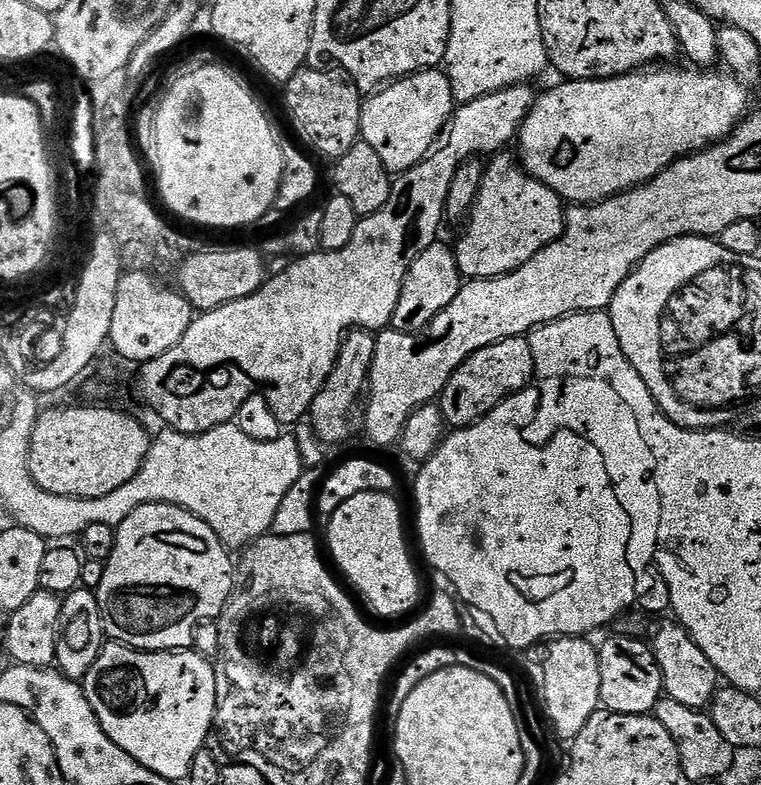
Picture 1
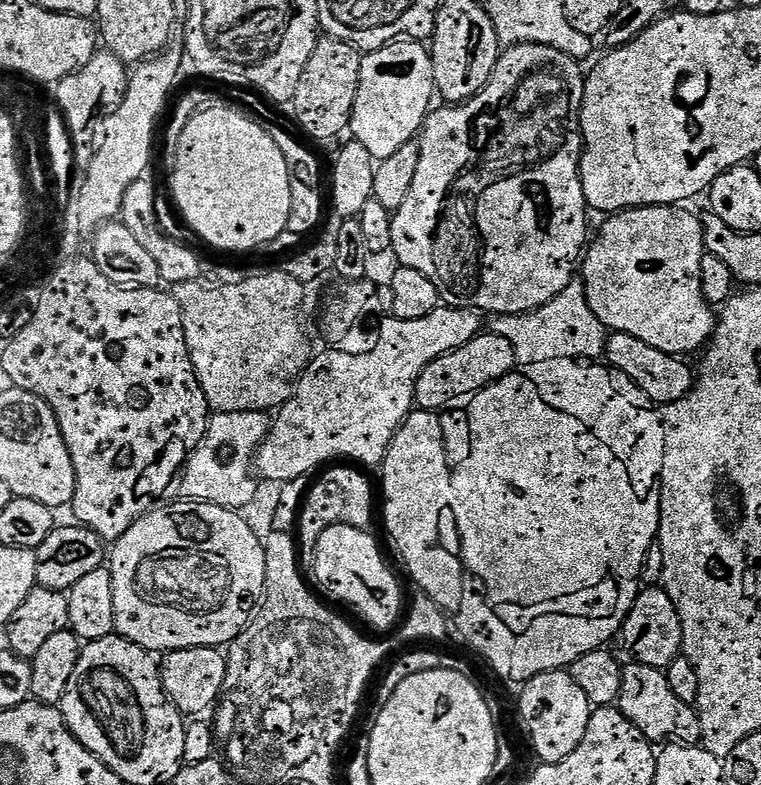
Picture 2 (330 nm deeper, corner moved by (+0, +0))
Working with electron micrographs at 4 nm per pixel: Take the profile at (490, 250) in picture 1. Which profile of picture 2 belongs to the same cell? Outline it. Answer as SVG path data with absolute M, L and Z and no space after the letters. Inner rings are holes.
M552 44L511 45L507 50L501 51L500 61L496 63L496 69L490 78L490 82L473 100L467 100L466 103L457 104L455 106L437 107L435 110L428 113L428 118L424 122L424 127L418 137L420 146L418 174L414 174L414 183L410 185L410 194L406 194L406 202L402 202L402 206L391 217L392 252L398 259L400 259L400 261L398 261L399 267L422 270L422 274L426 274L426 278L430 278L430 282L434 282L434 286L438 286L438 290L440 291L440 295L445 305L453 308L474 308L481 314L493 312L491 315L496 318L501 316L521 316L524 312L533 312L542 306L546 306L546 302L558 298L558 294L562 294L562 290L566 290L566 286L570 286L577 279L578 265L581 263L582 257L585 255L586 249L590 243L590 232L588 236L588 216L590 217L590 209L588 203L584 200L582 178L580 177L580 157L584 155L584 135L580 132L580 111L582 110L584 77L586 72L585 69L580 69L580 64L574 57L567 56L562 49L556 47L557 46L553 46Z

